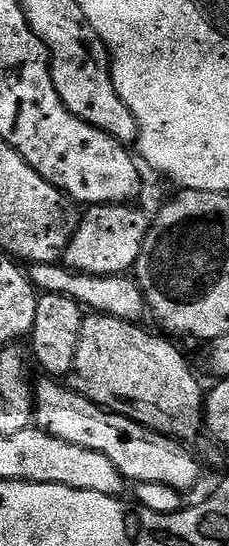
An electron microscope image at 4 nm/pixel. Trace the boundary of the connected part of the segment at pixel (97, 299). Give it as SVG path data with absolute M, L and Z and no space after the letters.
M38 262L30 265L27 270L27 277L33 283L34 290L44 294L58 294L69 297L78 305L89 312L99 314L110 314L112 318L118 318L124 322L134 324L142 321L141 317L146 317L147 307L136 277L119 275L87 275L73 273L61 264L50 264Z

